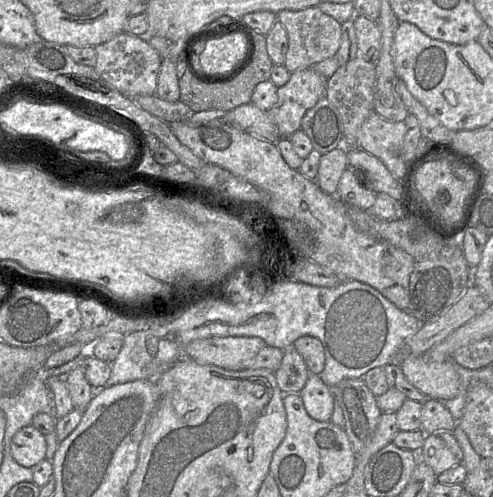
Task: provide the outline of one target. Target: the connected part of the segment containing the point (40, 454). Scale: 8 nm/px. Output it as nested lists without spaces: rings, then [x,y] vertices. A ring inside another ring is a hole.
[[[32,424],[23,427],[13,436],[10,450],[12,457],[18,464],[32,468],[46,457],[45,435]]]

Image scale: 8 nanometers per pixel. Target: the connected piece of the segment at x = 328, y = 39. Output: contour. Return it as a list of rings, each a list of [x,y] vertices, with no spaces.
[[[318,6],[300,11],[282,10],[277,13],[277,20],[283,24],[288,34],[288,51],[284,66],[290,73],[311,68],[319,62],[334,57],[340,48],[342,24],[324,14]]]

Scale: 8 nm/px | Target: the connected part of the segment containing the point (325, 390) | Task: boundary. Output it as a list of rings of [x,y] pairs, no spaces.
[[[310,374],[299,395],[311,418],[317,421],[330,421],[334,409],[334,397],[331,388],[319,375]]]

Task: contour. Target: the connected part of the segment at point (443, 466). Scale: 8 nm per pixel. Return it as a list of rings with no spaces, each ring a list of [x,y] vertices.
[[[451,431],[426,434],[418,460],[426,463],[438,476],[462,463],[463,452]]]

